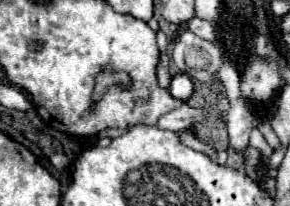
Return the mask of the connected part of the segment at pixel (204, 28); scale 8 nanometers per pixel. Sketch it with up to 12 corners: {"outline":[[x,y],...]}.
{"outline":[[200,17],[188,21],[188,29],[208,41],[218,41],[210,21]]}

